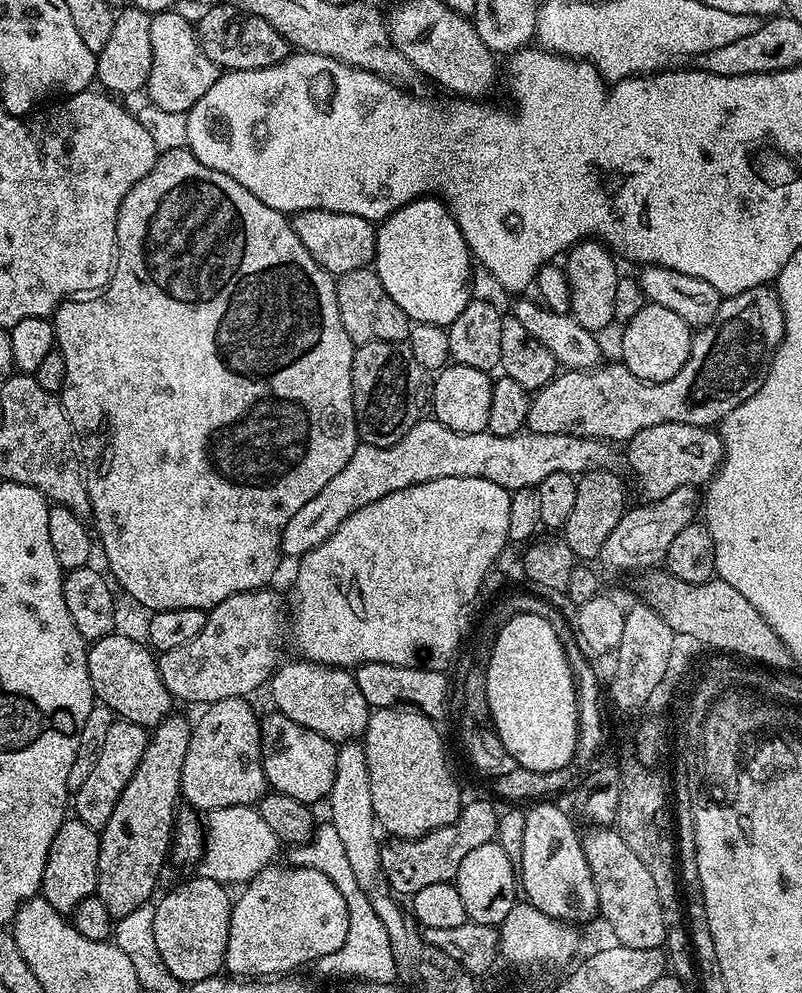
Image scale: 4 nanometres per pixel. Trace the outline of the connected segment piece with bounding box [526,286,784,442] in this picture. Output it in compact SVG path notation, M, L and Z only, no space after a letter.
M761 286L759 288L751 288L737 296L729 296L721 299L718 306L718 314L714 314L714 318L703 328L699 329L693 335L692 349L690 350L690 358L686 358L686 366L682 366L682 370L678 370L678 374L674 374L674 378L670 378L666 382L646 382L642 378L638 378L634 374L630 374L630 370L625 368L623 363L616 364L605 363L603 366L593 366L587 370L564 370L557 375L547 386L539 389L532 396L532 405L530 406L530 414L528 415L527 431L537 432L538 434L562 434L563 436L585 436L587 440L602 440L605 442L613 442L612 440L621 440L627 442L634 438L634 434L638 434L638 430L646 430L646 426L662 426L662 422L682 422L683 424L693 424L699 428L705 426L719 425L720 421L726 418L726 414L730 414L730 410L734 410L738 406L742 406L748 399L756 393L762 386L764 381L764 373L768 371L768 365L772 359L772 354L776 347L780 345L780 340L784 336L784 315L782 314L782 306L780 300L776 296L776 289L772 286Z

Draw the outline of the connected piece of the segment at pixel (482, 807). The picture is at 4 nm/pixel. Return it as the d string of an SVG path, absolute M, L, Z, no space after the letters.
M476 800L473 804L465 803L460 809L459 818L452 824L436 828L413 840L399 838L389 839L381 847L381 868L388 886L393 893L401 892L404 898L411 898L425 886L434 886L434 882L447 884L455 881L458 866L462 866L462 858L475 850L477 846L486 846L496 839L497 809L492 809L484 800Z

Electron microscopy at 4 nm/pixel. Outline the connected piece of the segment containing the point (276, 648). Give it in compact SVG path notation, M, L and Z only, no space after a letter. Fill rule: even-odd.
M272 590L255 592L239 592L222 602L218 602L208 612L206 626L202 626L202 634L198 638L186 642L186 646L178 646L178 650L161 652L158 656L162 682L166 690L177 701L189 700L192 704L207 706L222 698L235 696L251 697L255 688L269 683L270 677L281 663L280 647L286 644L286 600Z

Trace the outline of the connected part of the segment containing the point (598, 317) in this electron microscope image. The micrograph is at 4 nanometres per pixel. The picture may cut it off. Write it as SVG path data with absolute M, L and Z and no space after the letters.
M595 238L580 241L566 253L562 269L567 277L571 296L570 314L587 332L600 334L608 323L616 320L614 294L618 291L622 275L621 269L616 269L616 263L617 257Z

